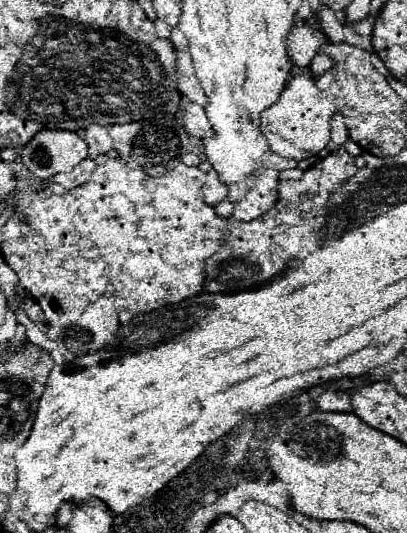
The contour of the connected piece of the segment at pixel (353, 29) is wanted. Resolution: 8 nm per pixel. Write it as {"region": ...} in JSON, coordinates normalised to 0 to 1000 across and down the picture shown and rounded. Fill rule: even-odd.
{"region":[[[907,34],[882,38],[882,41],[862,41],[853,49],[853,71],[848,79],[882,86],[892,94],[912,90],[912,60],[916,60],[916,41]]]}

